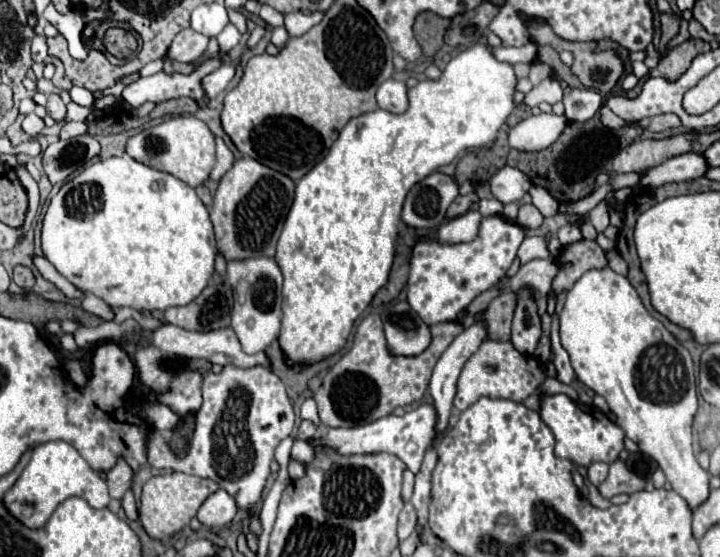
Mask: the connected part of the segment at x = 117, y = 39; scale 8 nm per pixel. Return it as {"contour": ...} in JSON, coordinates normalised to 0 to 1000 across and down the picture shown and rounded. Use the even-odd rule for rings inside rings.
{"contour":[[[157,48],[149,56],[146,63],[146,74],[143,74],[146,88],[151,95],[157,95],[163,106],[176,106],[188,95],[190,88],[190,70],[174,56],[174,52],[165,52],[165,48]]]}

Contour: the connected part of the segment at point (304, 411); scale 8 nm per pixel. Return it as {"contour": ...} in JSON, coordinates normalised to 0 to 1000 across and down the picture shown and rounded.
{"contour":[[[426,713],[418,727],[418,752],[429,752],[435,756],[438,763],[443,763],[443,752],[440,752],[440,727],[438,727],[438,716],[435,713]]]}

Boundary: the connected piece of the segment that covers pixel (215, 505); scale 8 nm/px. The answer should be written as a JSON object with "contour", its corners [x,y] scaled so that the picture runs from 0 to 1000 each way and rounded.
{"contour":[[[304,878],[296,889],[290,889],[285,896],[285,903],[276,910],[274,932],[285,946],[310,946],[324,935],[326,921],[329,921],[326,896],[318,892],[318,885],[313,878]]]}

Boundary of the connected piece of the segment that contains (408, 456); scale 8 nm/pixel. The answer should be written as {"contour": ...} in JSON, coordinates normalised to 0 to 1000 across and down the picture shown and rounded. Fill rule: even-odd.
{"contour":[[[588,724],[571,738],[563,738],[563,745],[551,749],[551,745],[538,745],[532,752],[524,752],[518,759],[507,759],[507,763],[496,763],[496,767],[474,767],[474,770],[457,770],[451,785],[446,788],[435,788],[435,795],[418,792],[413,788],[407,795],[404,806],[404,820],[415,824],[421,835],[435,828],[435,799],[451,799],[451,803],[463,803],[465,810],[474,810],[479,817],[488,813],[543,813],[551,817],[571,846],[574,853],[579,853],[588,817],[593,810],[593,803],[599,799],[599,792],[607,785],[607,734],[601,724]]]}

